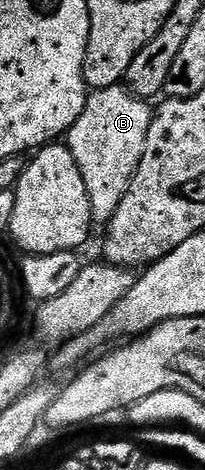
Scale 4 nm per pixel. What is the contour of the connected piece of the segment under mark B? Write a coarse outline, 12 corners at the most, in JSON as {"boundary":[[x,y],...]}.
{"boundary":[[123,85],[94,90],[66,145],[93,223],[111,222],[154,113]]}

